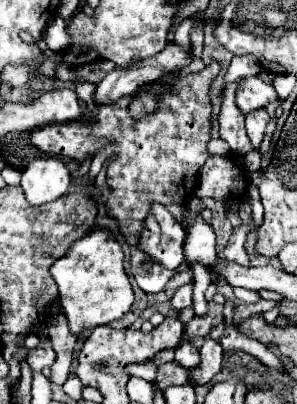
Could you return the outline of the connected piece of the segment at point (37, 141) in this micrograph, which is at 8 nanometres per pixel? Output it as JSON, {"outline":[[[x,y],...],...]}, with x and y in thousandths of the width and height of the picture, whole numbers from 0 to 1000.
{"outline":[[[687,168],[673,183],[633,183],[626,193],[593,193],[579,218],[552,228],[552,238],[532,252],[532,272],[492,292],[451,297],[431,282],[431,252],[438,238],[397,248],[391,257],[370,262],[330,262],[330,287],[323,302],[296,312],[290,297],[236,302],[236,307],[189,307],[189,312],[141,312],[108,327],[108,356],[135,366],[155,381],[202,381],[222,391],[256,391],[276,401],[296,381],[323,381],[350,356],[384,351],[391,356],[391,391],[364,411],[364,460],[377,465],[377,480],[357,500],[364,530],[404,550],[404,569],[424,584],[424,594],[451,609],[478,564],[478,545],[492,540],[505,505],[512,500],[545,500],[599,550],[613,545],[613,515],[633,500],[633,490],[653,480],[660,450],[667,450],[667,421],[673,411],[700,396],[700,371],[694,356],[707,347],[707,238],[700,218],[714,208],[714,188],[700,168]]]}

